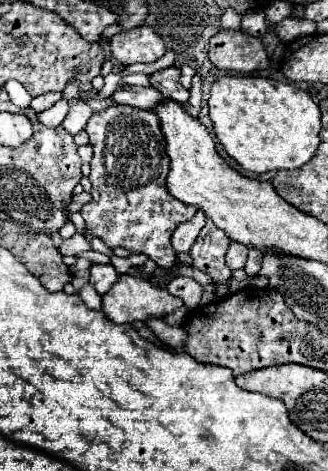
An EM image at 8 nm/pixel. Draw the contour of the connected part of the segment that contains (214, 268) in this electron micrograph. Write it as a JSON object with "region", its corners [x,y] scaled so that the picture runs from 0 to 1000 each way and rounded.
{"region":[[[628,463],[628,480],[610,488],[598,514],[579,527],[585,565],[634,582],[652,603],[677,603],[707,586],[707,573],[683,556],[695,518],[701,505],[689,501],[689,493],[659,484],[652,471]]]}

